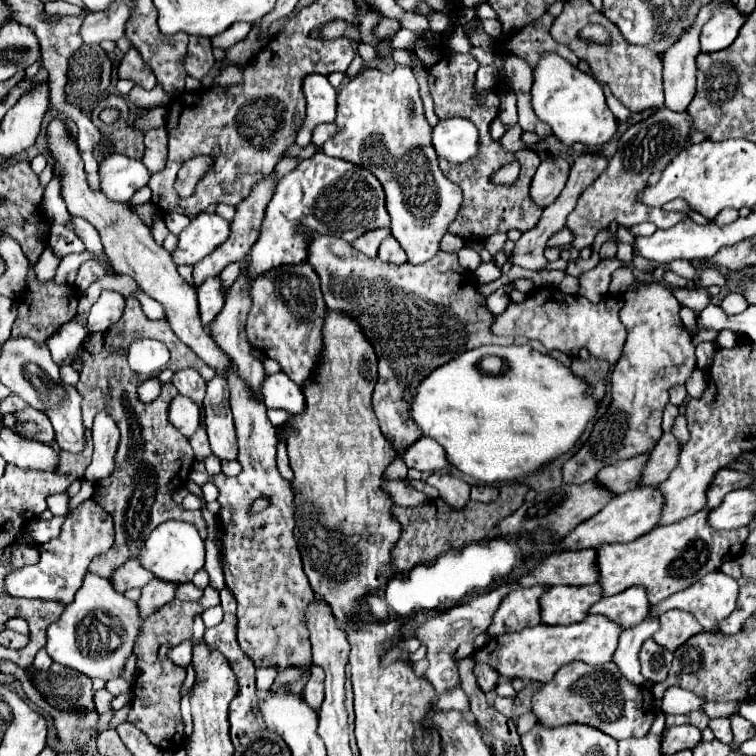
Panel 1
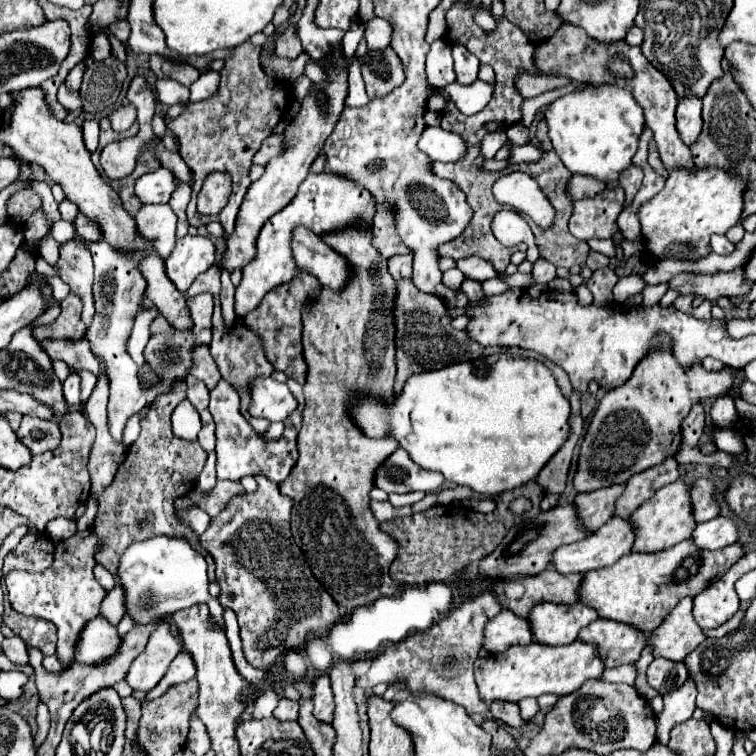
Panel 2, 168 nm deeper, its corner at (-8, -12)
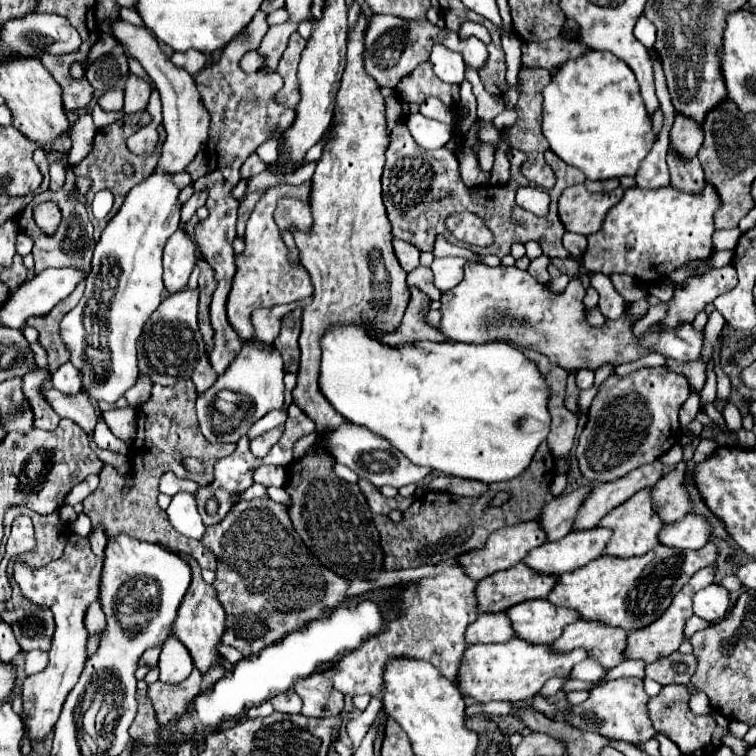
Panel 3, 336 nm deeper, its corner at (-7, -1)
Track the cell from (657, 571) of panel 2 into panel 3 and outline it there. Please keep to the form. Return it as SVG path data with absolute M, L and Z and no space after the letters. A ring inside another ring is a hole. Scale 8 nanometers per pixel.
M707 543L703 549L669 549L657 545L651 553L643 557L617 559L617 557L599 557L591 561L585 569L565 573L557 577L553 591L547 601L557 607L575 609L583 621L601 621L625 631L637 631L653 621L657 621L681 587L691 579L693 573L711 565L717 559L715 545Z

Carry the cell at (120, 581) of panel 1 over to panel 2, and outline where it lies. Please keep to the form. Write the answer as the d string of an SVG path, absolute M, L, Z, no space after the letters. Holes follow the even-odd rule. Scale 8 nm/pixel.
M116 584L106 598L102 600L102 608L100 614L108 618L110 624L118 624L124 616L124 588L120 588L120 584Z

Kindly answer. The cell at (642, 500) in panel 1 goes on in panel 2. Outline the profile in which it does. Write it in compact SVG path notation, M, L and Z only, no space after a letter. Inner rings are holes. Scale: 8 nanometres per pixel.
M614 516L610 518L604 526L600 526L596 530L596 534L590 534L588 538L580 540L580 542L574 542L574 544L568 544L568 546L560 546L556 552L554 552L554 568L562 574L572 574L572 572L580 572L580 574L586 574L590 570L596 570L596 568L604 568L604 566L610 566L614 564L616 560L620 560L624 554L632 552L632 544L636 540L636 528L632 528L632 522L630 518L620 518L620 516Z

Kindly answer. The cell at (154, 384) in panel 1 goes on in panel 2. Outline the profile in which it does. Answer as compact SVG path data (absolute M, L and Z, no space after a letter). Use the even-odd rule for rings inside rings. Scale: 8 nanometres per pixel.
M134 414L124 428L124 444L130 446L138 438L138 434L140 434L140 414Z

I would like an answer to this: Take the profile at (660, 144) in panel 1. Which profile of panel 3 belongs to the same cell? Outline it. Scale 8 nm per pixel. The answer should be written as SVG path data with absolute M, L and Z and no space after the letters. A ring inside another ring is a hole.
M585 185L567 187L559 197L559 219L567 231L591 235L601 229L607 211L619 203L623 189L611 193L591 193Z

